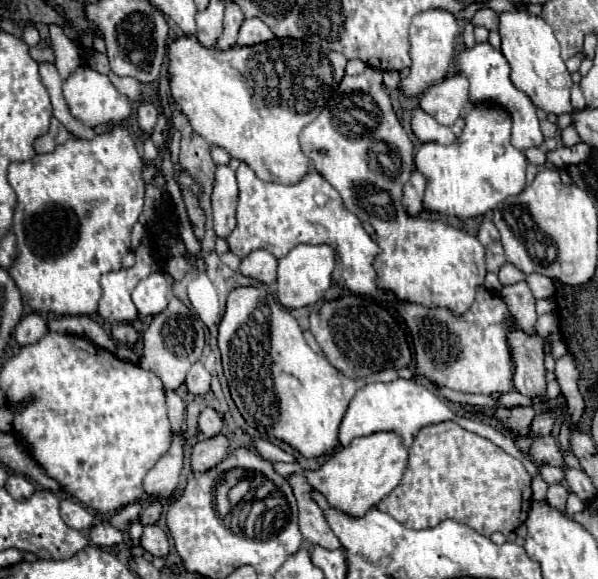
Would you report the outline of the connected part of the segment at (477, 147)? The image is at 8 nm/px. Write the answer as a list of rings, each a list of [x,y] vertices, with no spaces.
[[[481,101],[465,113],[463,133],[451,145],[423,143],[415,155],[415,167],[429,179],[425,189],[425,209],[461,219],[479,217],[493,211],[501,201],[525,189],[527,157],[511,143],[511,113],[505,107]]]

